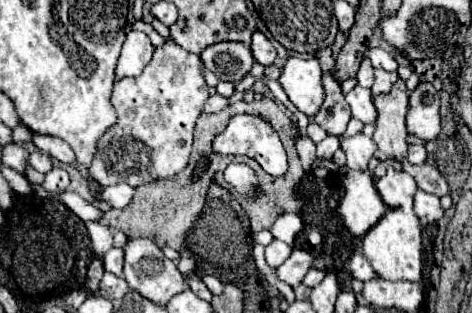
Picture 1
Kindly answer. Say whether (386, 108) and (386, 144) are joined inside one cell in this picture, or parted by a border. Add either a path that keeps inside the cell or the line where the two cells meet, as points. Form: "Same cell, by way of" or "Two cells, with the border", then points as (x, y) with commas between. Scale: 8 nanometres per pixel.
Same cell, by way of (387, 126)

